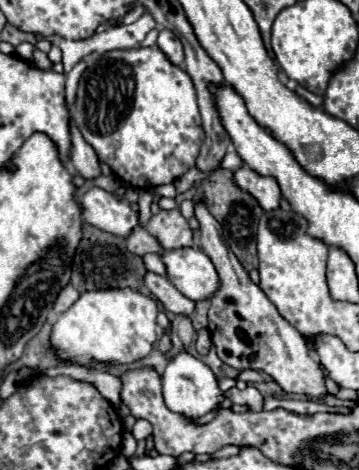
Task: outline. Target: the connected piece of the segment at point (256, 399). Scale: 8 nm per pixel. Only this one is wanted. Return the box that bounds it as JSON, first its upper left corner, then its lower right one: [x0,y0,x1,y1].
[230,386,264,412]

